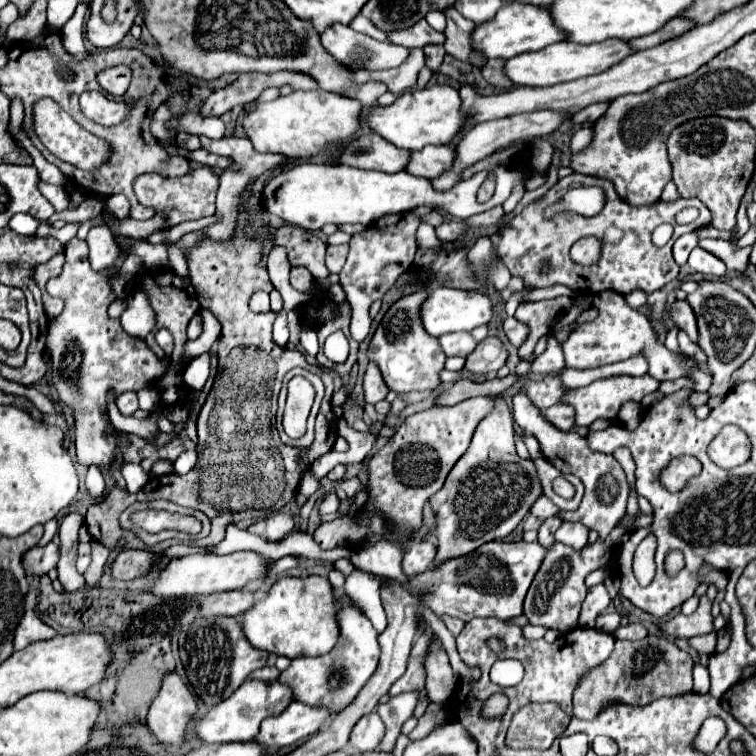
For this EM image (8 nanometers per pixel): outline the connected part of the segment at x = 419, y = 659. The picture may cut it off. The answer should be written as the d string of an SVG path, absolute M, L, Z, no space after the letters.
M424 629L420 637L416 639L410 659L408 659L408 669L406 673L390 687L390 695L400 695L406 691L416 691L420 693L426 683L426 669L424 669L424 659L428 655L428 645L432 643L432 631Z

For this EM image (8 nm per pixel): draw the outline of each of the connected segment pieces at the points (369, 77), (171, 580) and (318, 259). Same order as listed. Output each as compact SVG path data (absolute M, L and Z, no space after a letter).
M412 51L412 55L408 55L408 59L396 69L386 69L386 71L358 69L356 71L356 83L382 81L382 83L386 83L390 93L400 95L402 91L416 85L416 77L418 77L422 67L424 67L424 53L422 51Z
M236 551L230 555L190 555L184 559L172 559L164 569L158 571L152 581L152 593L164 597L186 597L186 595L210 595L220 591L242 589L252 581L266 579L272 561L262 559L254 551Z
M280 227L276 231L276 245L284 245L288 249L288 261L292 267L304 265L316 279L324 279L330 273L324 265L326 243L314 233L300 227Z

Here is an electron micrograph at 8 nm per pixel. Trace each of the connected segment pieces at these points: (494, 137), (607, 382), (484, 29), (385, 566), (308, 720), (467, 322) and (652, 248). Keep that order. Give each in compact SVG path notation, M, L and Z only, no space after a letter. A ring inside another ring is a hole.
M540 109L540 111L530 111L530 113L520 113L520 115L512 115L512 117L502 117L502 119L494 119L494 121L486 121L486 123L478 123L476 127L472 127L470 131L466 131L456 147L456 167L452 167L452 173L448 175L440 175L436 179L432 179L432 185L436 189L448 189L452 187L452 183L460 181L460 171L488 155L492 155L498 149L504 149L512 143L518 141L534 141L536 137L544 137L550 135L552 131L556 131L566 119L570 119L572 115L568 115L568 111L552 111L552 109Z
M648 373L644 377L632 377L632 375L618 375L618 377L608 377L608 379L598 379L586 387L574 389L572 395L568 395L568 399L564 399L564 403L576 407L576 425L590 425L592 421L596 421L598 417L604 419L614 419L620 405L624 401L640 401L644 395L656 391L660 387L660 381L656 381L654 377L650 377Z
M516 1L510 5L502 5L492 21L478 25L474 29L472 41L474 41L474 49L482 51L488 59L492 59L492 57L510 59L510 57L526 53L526 51L544 49L544 47L558 43L562 39L566 39L566 33L560 27L556 27L556 23L546 7L536 7L530 3Z
M378 541L372 547L362 547L354 549L350 555L350 561L354 567L360 567L364 571L382 575L382 577L394 577L398 581L404 581L402 575L402 551L390 541Z
M292 701L284 715L276 719L264 719L260 733L254 737L258 743L266 745L266 751L278 751L300 739L306 739L320 731L320 725L332 717L326 707L310 707L300 701Z
M452 287L434 289L422 307L424 327L434 337L440 337L452 331L472 331L474 327L486 325L492 319L492 315L494 315L492 301L484 291L464 291L464 289L452 289Z
M572 173L570 177L558 179L558 183L552 185L544 197L530 203L500 233L494 233L492 243L494 243L500 259L510 269L510 273L522 277L524 285L548 287L554 283L562 283L574 291L578 289L580 293L590 293L590 295L592 295L592 291L598 293L598 291L608 291L608 289L622 293L622 295L630 293L632 289L644 289L646 293L662 289L666 283L674 281L680 272L680 267L674 263L672 255L674 241L682 233L696 231L698 227L710 225L710 221L712 221L710 211L698 199L682 199L682 197L676 201L670 201L670 203L658 201L658 203L652 203L646 207L632 207L630 211L628 209L630 209L628 203L618 197L612 181ZM582 185L598 185L598 187L604 187L604 191L608 191L608 207L604 207L604 211L600 215L596 215L596 219L580 219L580 215L556 215L552 219L542 219L542 211L550 203L558 201L564 195L564 191L568 191L568 187L582 187ZM622 207L626 209L624 213L620 211ZM684 207L696 207L700 211L700 215L690 225L676 225L674 215ZM660 223L670 223L674 227L674 237L664 247L656 247L650 239L652 231ZM610 227L618 227L622 231L622 237L616 241L608 241L606 231ZM590 235L598 237L604 243L602 259L596 263L596 267L582 267L582 265L574 263L568 253L570 253L570 247L574 241L578 241L582 237L590 237ZM546 261L548 261L548 271L544 271Z

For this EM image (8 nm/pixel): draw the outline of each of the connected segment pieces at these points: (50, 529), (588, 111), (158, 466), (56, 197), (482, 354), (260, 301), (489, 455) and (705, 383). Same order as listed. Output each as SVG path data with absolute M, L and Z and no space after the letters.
M52 519L52 521L48 521L48 523L44 525L44 535L42 535L42 539L40 539L38 547L48 545L56 533L58 533L58 523L56 523L56 519Z
M608 102L592 104L576 113L574 117L571 118L571 120L576 124L586 123L586 125L590 125L590 123L594 123L596 119L604 115L608 107Z
M158 459L150 469L152 475L166 475L166 473L172 473L172 471L174 471L174 465L172 465L170 459Z
M40 181L40 191L50 199L50 203L54 205L56 211L64 211L68 207L70 197L68 197L64 187L54 187L54 185L48 185L48 183Z
M486 337L478 343L478 347L466 357L466 369L474 373L490 373L498 371L508 363L508 349L504 341L498 337Z
M256 292L250 299L250 309L256 313L266 313L270 311L269 294L266 292Z
M498 399L492 415L476 427L468 451L448 473L444 487L432 495L430 503L436 515L438 555L436 563L466 555L480 545L510 535L516 525L530 513L530 507L542 495L532 459L522 459L514 447L514 418L506 401Z
M704 369L704 371L692 371L690 375L688 375L690 379L694 379L696 381L696 391L702 391L702 393L706 393L708 389L710 389L710 385L712 385L712 375Z

